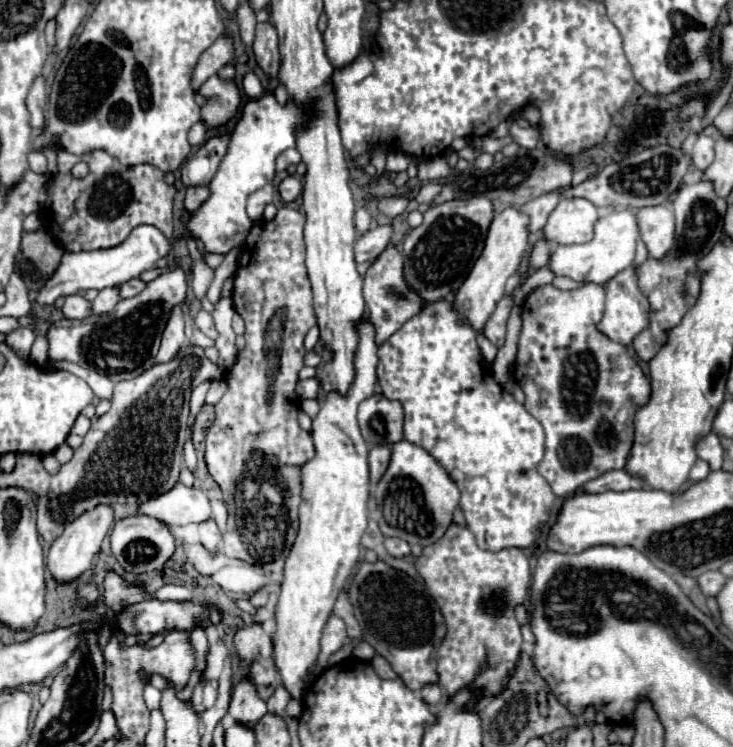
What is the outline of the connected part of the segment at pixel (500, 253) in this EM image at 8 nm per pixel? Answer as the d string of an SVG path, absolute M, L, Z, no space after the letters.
M509 206L503 212L497 212L489 226L489 232L485 238L485 248L483 248L477 264L465 278L465 284L461 284L457 298L453 302L457 312L461 312L461 316L465 316L475 330L479 330L479 332L483 330L487 318L495 310L497 302L503 298L507 278L519 270L519 266L527 258L529 250L531 250L529 216L523 210L519 210L517 206Z

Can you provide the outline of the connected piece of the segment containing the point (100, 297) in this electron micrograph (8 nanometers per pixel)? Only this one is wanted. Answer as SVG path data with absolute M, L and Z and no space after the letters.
M103 288L97 294L97 298L91 302L93 314L107 314L115 308L117 302L119 302L119 290L117 288Z

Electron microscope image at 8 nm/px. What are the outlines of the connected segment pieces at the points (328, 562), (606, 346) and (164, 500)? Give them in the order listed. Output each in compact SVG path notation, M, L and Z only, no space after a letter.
M369 316L357 324L359 344L355 350L355 380L345 394L331 390L313 418L315 456L301 468L301 506L299 532L291 554L285 562L285 576L277 602L277 630L273 636L273 658L281 676L283 688L291 698L301 700L305 694L305 676L317 662L319 638L325 620L333 612L339 592L345 588L357 560L359 540L367 528L367 498L369 498L369 468L367 442L361 436L357 422L357 408L365 398L377 390L377 344L375 326Z
M547 284L529 294L523 302L523 328L519 334L515 380L525 392L527 412L545 428L545 458L539 462L539 474L561 498L575 494L585 480L593 480L603 472L625 466L633 444L633 414L651 394L649 380L627 348L597 330L595 324L603 316L603 300L605 290L597 284L585 284L569 292Z
M177 482L169 492L141 502L137 506L137 514L153 516L167 526L183 526L211 518L211 506L203 492Z

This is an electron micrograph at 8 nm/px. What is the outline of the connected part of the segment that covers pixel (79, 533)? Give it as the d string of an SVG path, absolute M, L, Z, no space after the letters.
M99 504L87 512L83 512L77 520L73 520L63 534L53 542L49 556L47 556L47 568L49 572L59 580L59 582L71 582L77 580L93 562L93 556L101 550L101 542L103 538L111 532L115 522L115 514L113 514L113 506L109 504Z

